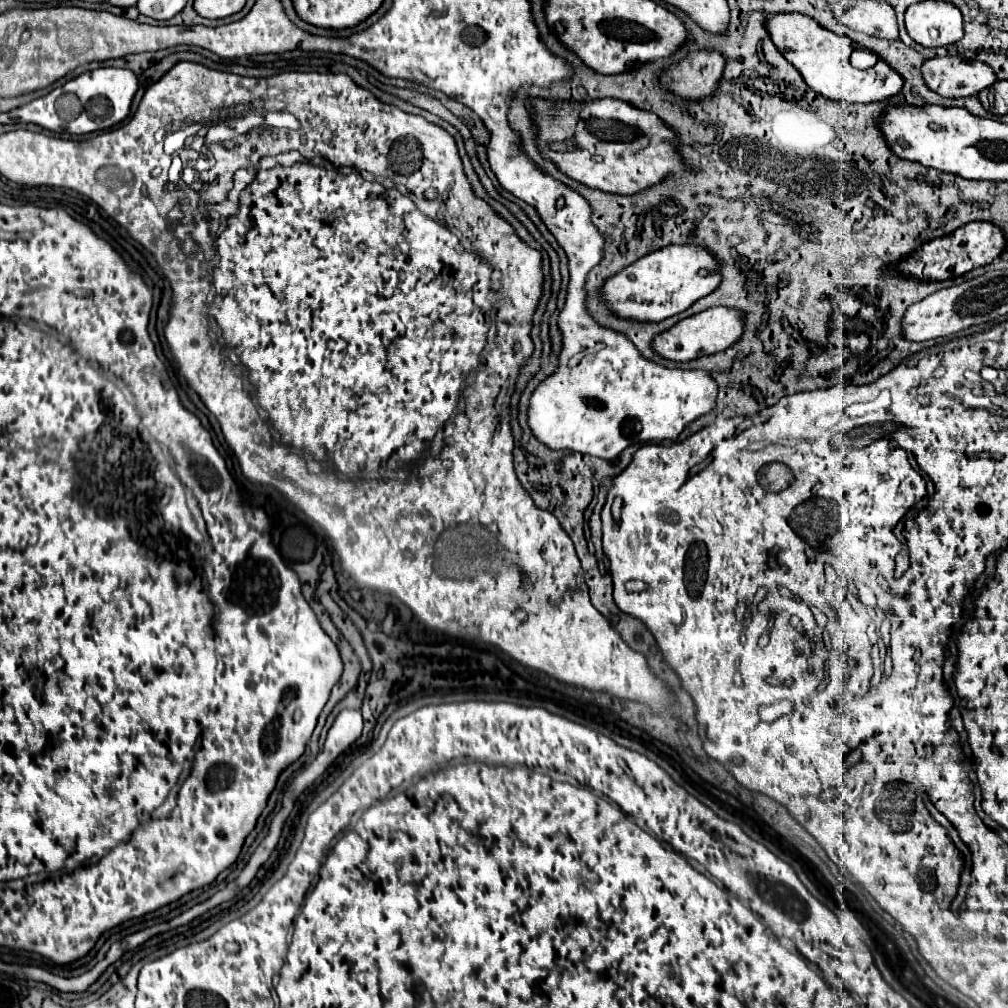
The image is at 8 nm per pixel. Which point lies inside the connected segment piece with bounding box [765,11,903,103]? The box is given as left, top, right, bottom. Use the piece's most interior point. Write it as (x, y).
(823, 58)

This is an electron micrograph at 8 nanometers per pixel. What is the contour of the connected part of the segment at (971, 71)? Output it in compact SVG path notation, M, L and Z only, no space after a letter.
M959 55L925 59L921 75L925 85L943 97L977 95L981 89L997 81L989 65Z

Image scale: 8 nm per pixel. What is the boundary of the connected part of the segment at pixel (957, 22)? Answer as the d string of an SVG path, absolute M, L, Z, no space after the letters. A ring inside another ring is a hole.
M921 1L905 11L909 37L923 47L951 45L963 37L961 11L947 1Z

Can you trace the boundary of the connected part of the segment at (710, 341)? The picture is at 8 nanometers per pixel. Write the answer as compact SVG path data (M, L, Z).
M715 307L715 309L701 311L697 315L691 315L687 319L681 319L671 329L655 335L655 339L651 341L651 347L657 355L683 363L683 361L691 361L691 359L697 359L697 357L703 357L703 355L719 353L719 351L731 347L741 335L743 335L741 313L735 313L735 309Z

